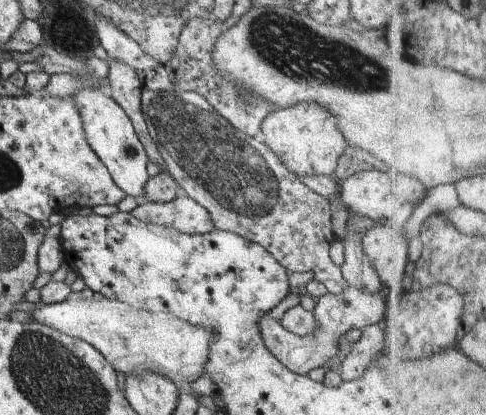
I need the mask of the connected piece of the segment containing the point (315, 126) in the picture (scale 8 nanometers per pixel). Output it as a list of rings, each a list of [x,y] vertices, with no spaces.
[[[299,103],[273,115],[260,124],[260,140],[279,157],[281,163],[296,176],[320,175],[334,177],[338,161],[348,142],[337,127],[337,119],[317,103]]]

